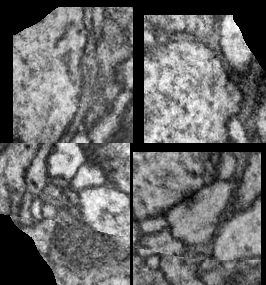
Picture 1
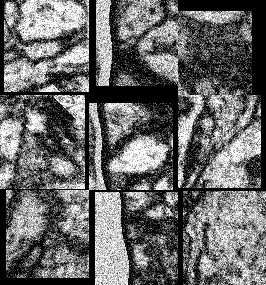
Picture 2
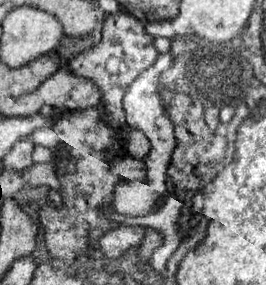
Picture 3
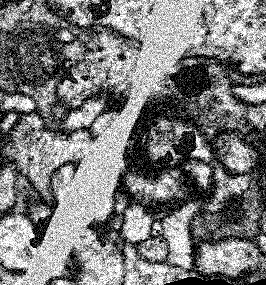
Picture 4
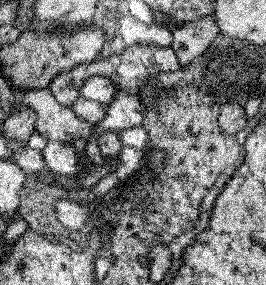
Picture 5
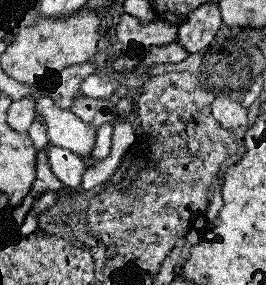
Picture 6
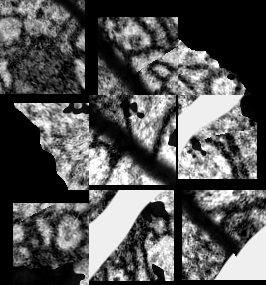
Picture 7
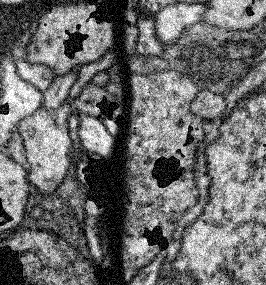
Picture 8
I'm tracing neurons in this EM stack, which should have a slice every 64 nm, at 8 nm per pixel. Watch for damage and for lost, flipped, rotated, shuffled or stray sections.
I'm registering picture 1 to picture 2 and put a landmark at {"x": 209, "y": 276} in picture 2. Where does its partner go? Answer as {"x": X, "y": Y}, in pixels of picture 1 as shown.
{"x": 65, "y": 42}

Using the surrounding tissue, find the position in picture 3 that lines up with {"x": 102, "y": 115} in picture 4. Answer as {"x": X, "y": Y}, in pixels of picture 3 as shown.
{"x": 138, "y": 134}

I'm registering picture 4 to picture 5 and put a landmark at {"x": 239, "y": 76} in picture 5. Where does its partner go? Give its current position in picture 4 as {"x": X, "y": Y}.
{"x": 33, "y": 52}

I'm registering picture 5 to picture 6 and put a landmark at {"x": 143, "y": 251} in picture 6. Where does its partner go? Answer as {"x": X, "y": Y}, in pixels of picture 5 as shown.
{"x": 138, "y": 257}

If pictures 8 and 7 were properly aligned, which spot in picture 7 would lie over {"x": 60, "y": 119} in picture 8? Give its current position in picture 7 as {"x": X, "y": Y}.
{"x": 47, "y": 223}

